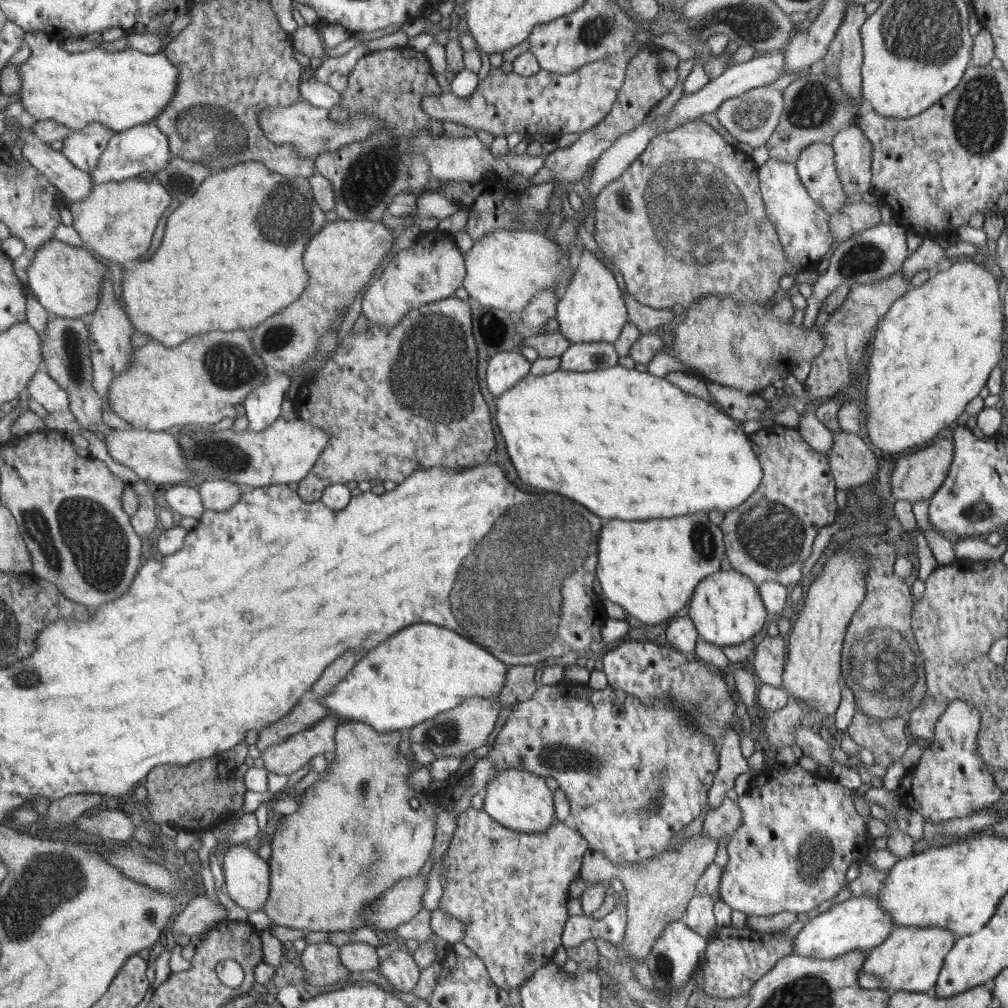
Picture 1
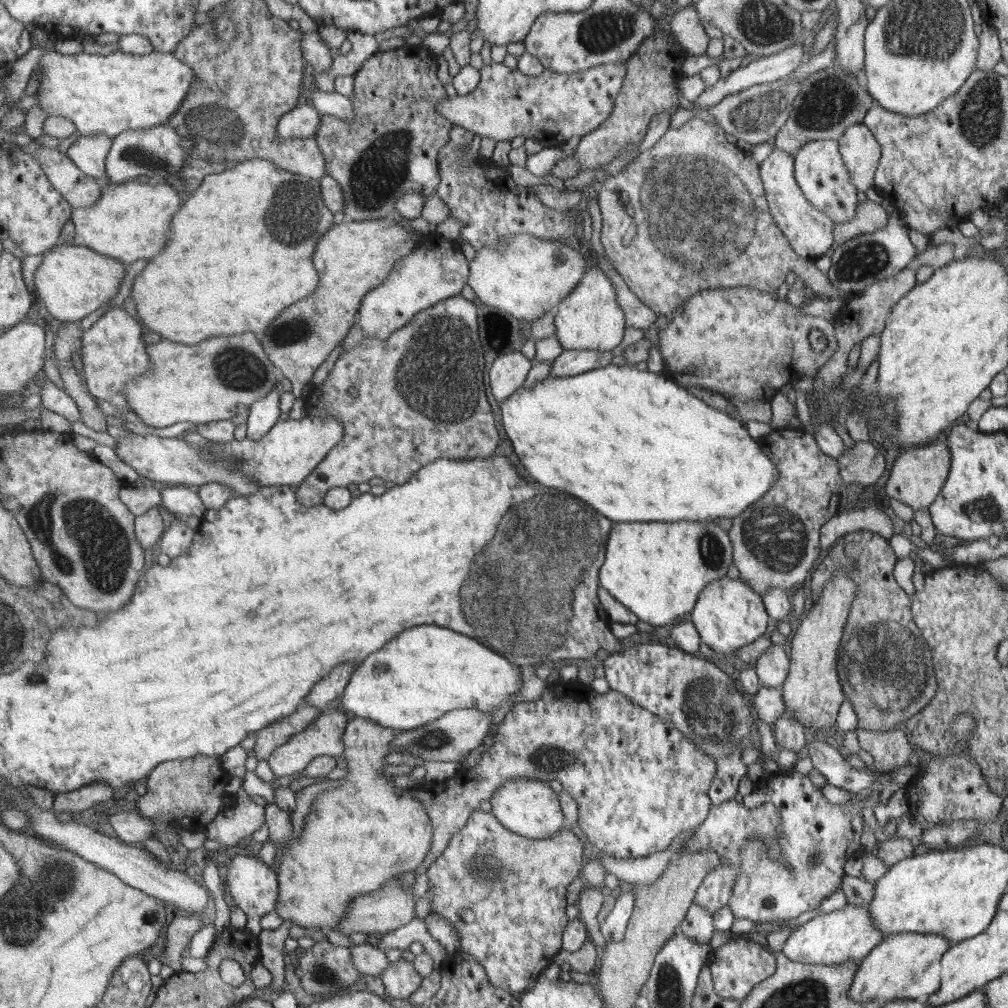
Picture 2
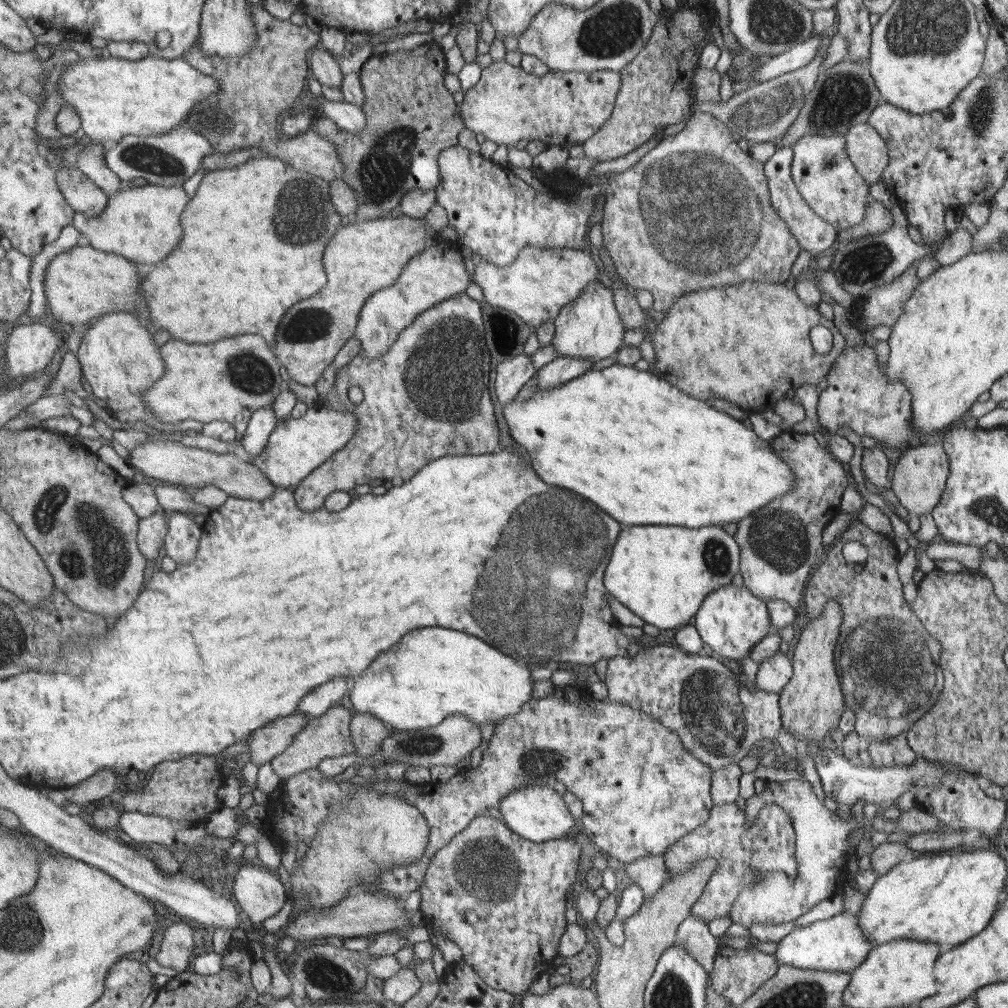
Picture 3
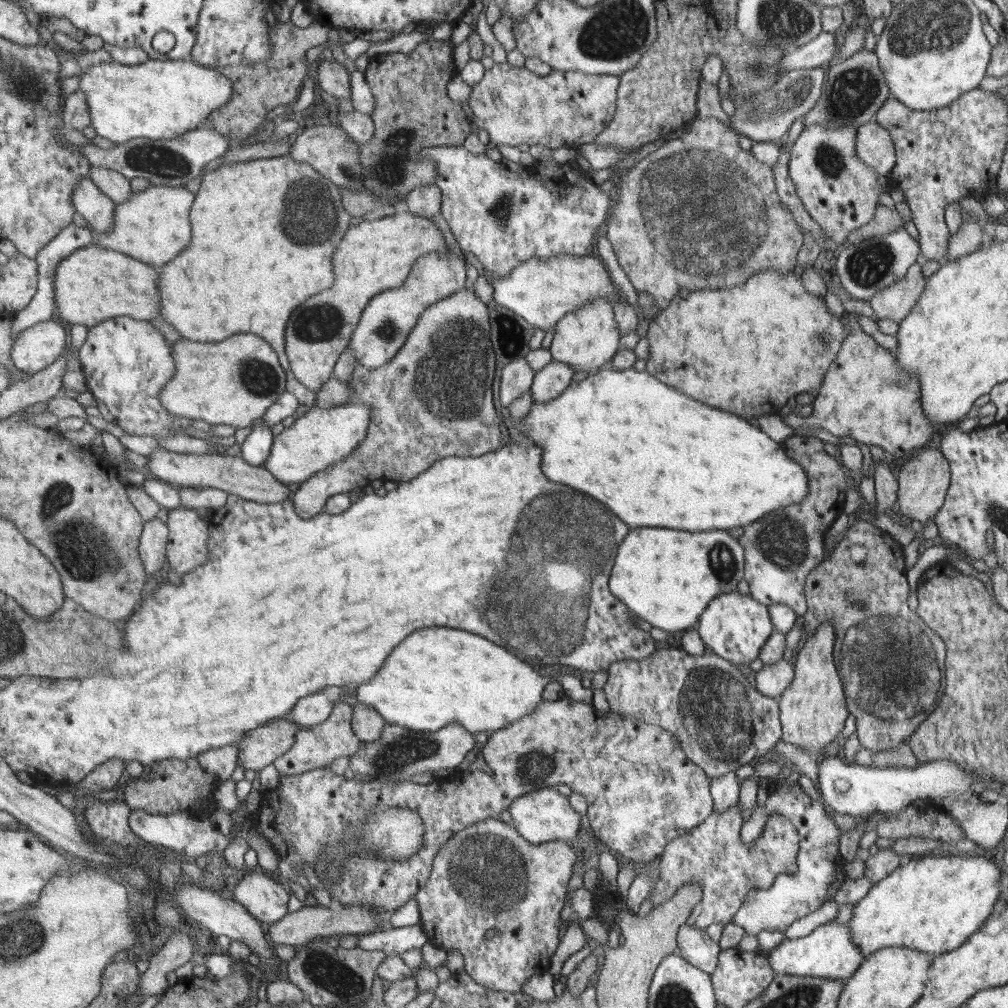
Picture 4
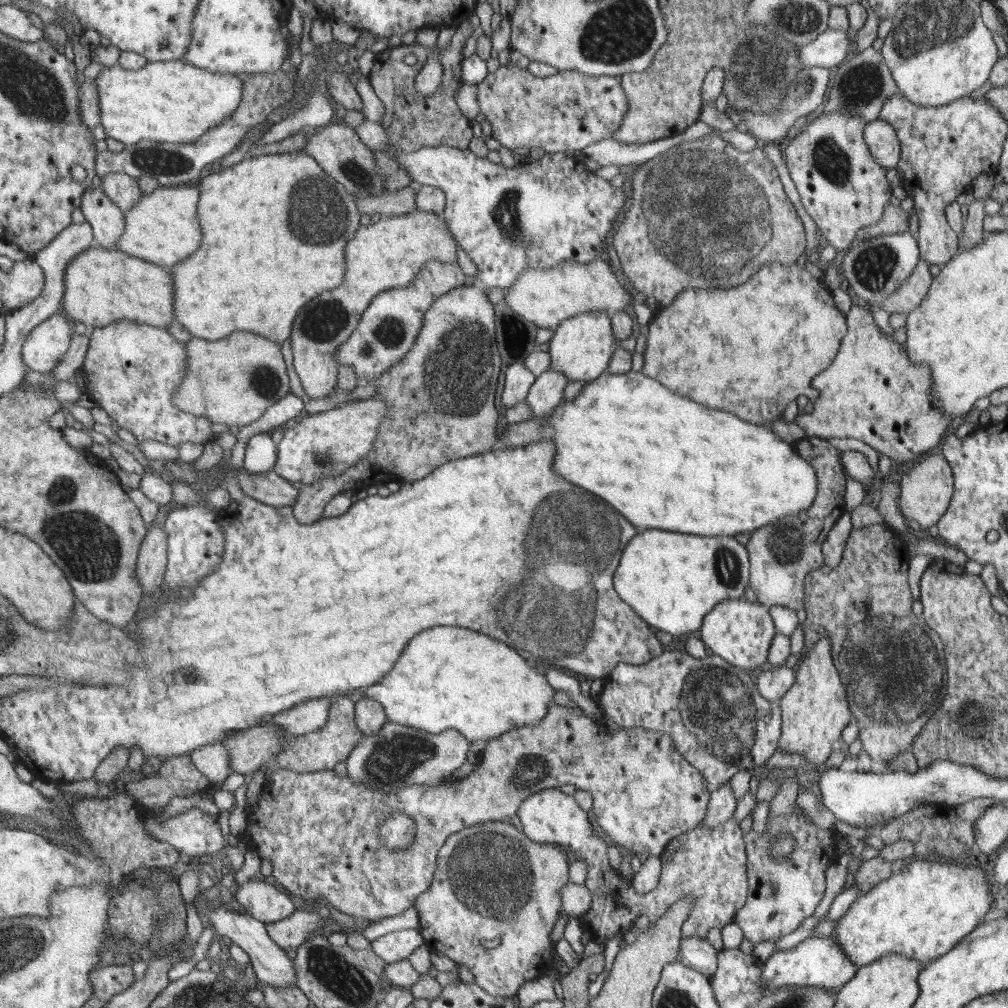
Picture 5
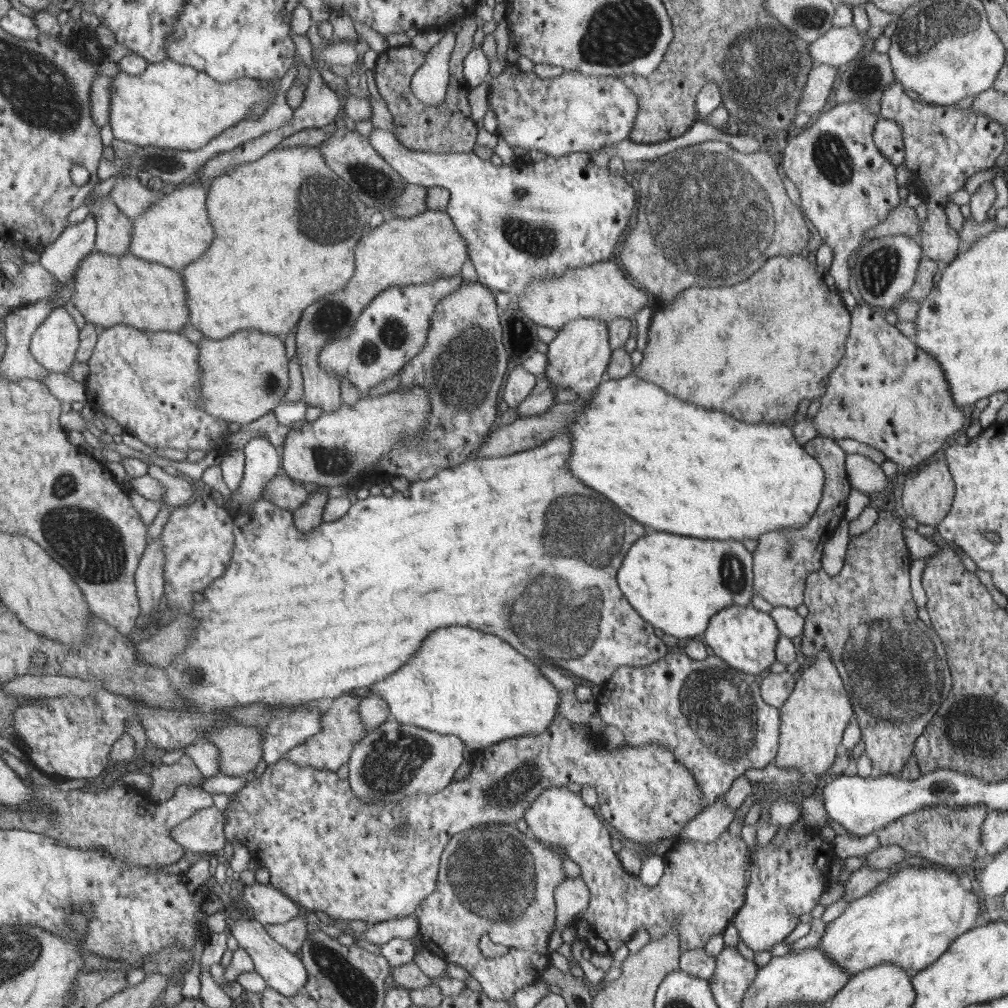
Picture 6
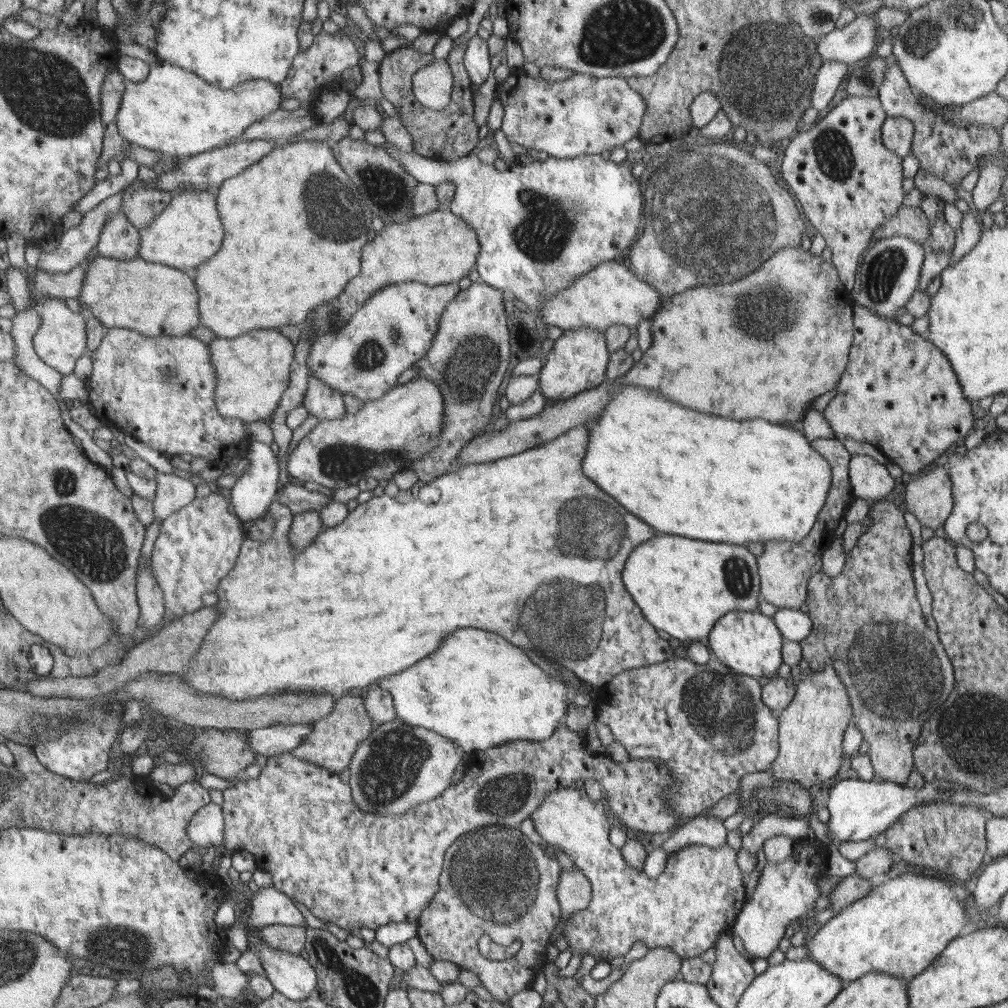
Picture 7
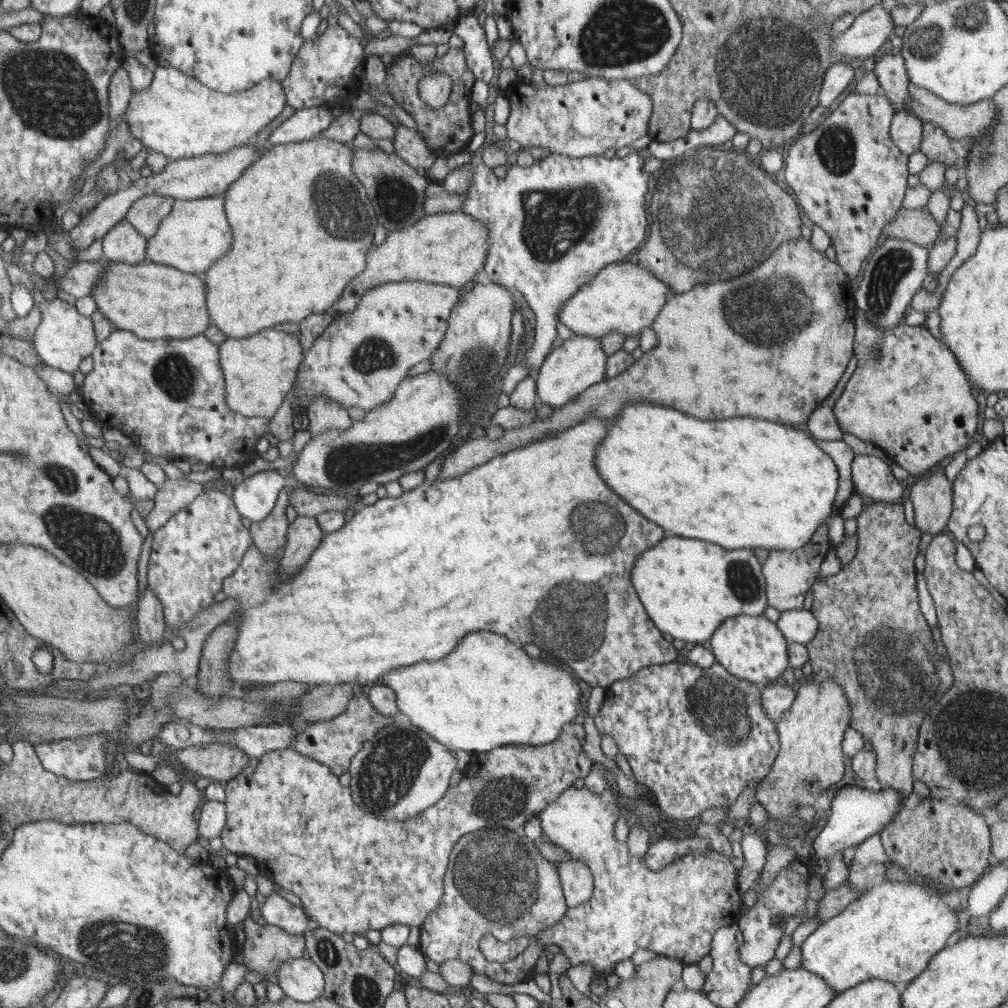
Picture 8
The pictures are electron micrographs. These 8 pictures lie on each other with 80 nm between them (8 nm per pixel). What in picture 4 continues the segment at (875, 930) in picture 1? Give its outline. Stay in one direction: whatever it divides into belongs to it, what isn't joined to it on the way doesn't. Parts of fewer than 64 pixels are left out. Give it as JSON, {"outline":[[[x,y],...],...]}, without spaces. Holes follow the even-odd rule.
{"outline":[[[830,921],[818,926],[807,936],[794,939],[784,937],[783,941],[769,953],[768,959],[774,975],[794,974],[845,980],[858,970],[865,956],[853,943],[847,923]]]}

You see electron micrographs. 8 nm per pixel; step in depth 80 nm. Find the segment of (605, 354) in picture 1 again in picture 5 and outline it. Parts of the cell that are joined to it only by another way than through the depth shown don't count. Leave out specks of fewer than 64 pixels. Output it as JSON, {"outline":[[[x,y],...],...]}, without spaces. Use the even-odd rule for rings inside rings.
{"outline":[[[549,368],[537,376],[524,401],[536,417],[552,414],[557,405],[561,404],[563,389],[568,382],[566,376]]]}

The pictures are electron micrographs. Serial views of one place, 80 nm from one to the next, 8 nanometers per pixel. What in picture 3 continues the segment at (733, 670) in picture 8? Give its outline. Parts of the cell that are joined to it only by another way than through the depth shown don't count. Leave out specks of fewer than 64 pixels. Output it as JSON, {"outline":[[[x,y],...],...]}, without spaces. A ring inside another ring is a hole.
{"outline":[[[733,584],[720,586],[720,588],[714,590],[714,592],[710,593],[710,595],[702,601],[700,609],[698,609],[696,617],[694,617],[693,626],[696,628],[696,631],[699,632],[703,643],[708,644],[713,650],[714,655],[721,659],[727,658],[737,662],[746,660],[748,655],[750,655],[750,651],[760,643],[760,640],[773,630],[767,610],[767,603],[764,603],[762,600],[752,595],[744,586],[738,588],[738,586]]]}

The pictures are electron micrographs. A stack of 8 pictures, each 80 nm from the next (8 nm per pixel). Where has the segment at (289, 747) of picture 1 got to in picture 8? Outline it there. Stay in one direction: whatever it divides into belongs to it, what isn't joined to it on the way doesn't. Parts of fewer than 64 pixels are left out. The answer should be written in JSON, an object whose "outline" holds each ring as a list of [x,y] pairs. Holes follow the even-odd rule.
{"outline":[[[358,691],[350,699],[343,715],[302,728],[295,748],[299,753],[328,766],[328,769],[334,775],[341,776],[350,772],[350,764],[354,763],[358,752],[365,747],[367,740],[377,736],[378,728],[384,730],[392,725],[395,725],[393,719],[384,718],[381,712],[378,712],[378,709],[375,709],[374,705],[368,700],[368,695]]]}

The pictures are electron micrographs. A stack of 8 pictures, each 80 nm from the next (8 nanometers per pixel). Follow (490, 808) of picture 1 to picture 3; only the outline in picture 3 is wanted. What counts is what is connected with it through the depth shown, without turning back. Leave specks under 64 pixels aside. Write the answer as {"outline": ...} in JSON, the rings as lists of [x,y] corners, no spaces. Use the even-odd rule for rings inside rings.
{"outline":[[[529,785],[517,788],[501,800],[498,809],[502,813],[502,818],[506,821],[506,824],[515,833],[526,837],[526,840],[541,843],[547,840],[565,838],[574,832],[573,828],[576,820],[566,806],[564,797],[560,796],[552,786]]]}

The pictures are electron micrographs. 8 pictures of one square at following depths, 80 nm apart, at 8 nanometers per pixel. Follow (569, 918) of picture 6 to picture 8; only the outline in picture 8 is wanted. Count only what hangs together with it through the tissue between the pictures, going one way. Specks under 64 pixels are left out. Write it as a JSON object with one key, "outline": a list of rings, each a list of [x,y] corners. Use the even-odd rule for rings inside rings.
{"outline":[[[572,858],[555,864],[558,865],[561,887],[564,889],[565,901],[570,910],[588,902],[596,889],[596,882],[589,866]]]}

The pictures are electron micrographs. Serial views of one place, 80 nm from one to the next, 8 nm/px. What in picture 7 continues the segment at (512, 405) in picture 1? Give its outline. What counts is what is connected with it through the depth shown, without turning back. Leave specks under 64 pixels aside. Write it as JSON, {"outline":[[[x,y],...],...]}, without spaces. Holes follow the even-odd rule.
{"outline":[[[639,385],[617,386],[611,390],[613,400],[607,404],[607,408],[601,412],[601,416],[589,422],[589,446],[587,455],[583,460],[583,471],[587,477],[598,480],[606,492],[610,492],[612,498],[622,500],[630,512],[638,512],[646,524],[650,524],[658,533],[684,536],[694,540],[706,542],[728,542],[728,544],[750,544],[750,542],[768,542],[769,540],[787,540],[788,542],[800,542],[814,526],[815,519],[823,510],[828,498],[828,491],[832,484],[832,469],[823,457],[810,443],[802,432],[792,429],[790,426],[770,424],[762,418],[758,420],[728,420],[720,416],[708,416],[698,414],[694,410],[680,408],[678,404],[666,400],[658,390],[653,390]]]}

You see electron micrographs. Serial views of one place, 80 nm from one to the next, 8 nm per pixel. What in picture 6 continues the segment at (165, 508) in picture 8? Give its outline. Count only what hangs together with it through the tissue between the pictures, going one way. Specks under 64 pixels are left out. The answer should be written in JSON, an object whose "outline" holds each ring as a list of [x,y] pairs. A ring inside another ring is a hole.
{"outline":[[[155,464],[149,465],[148,474],[164,487],[160,507],[165,504],[168,504],[168,506],[183,507],[190,503],[194,489],[186,477],[170,475],[162,467]]]}

